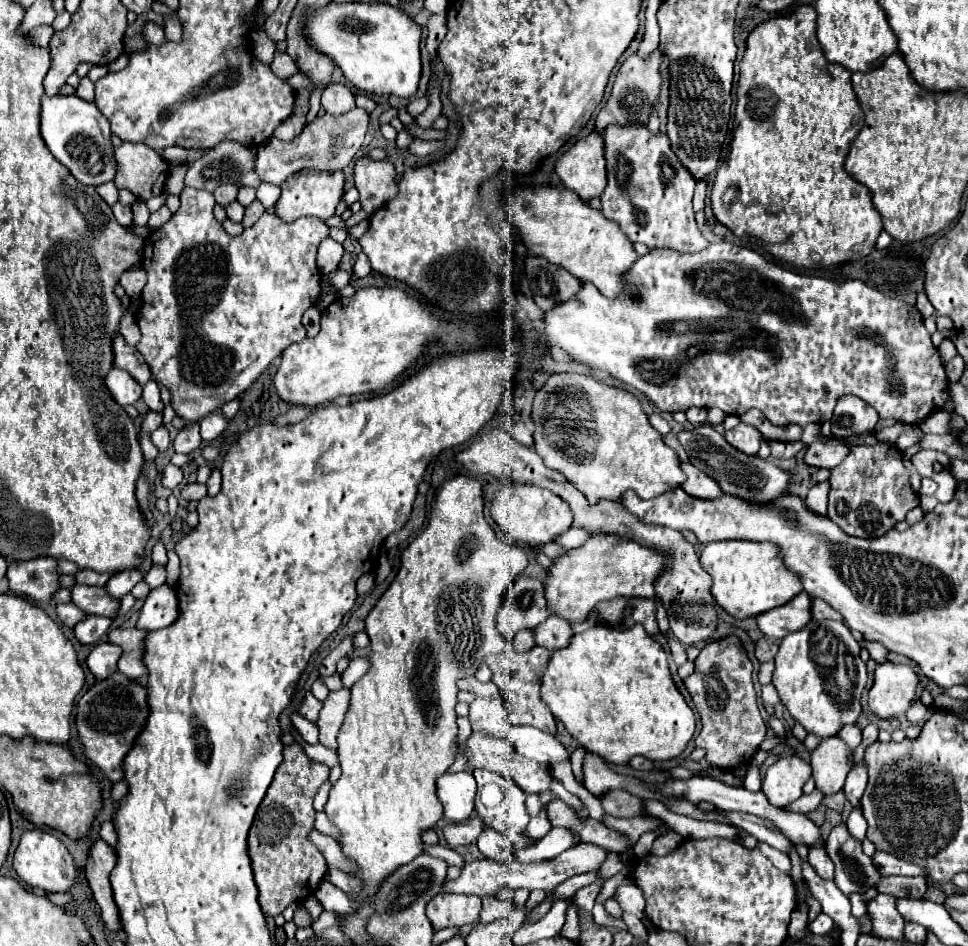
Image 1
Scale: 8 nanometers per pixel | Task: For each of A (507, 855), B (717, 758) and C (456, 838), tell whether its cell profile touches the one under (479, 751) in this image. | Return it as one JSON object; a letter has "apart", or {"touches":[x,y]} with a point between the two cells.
{"A":"apart","B":"apart","C":"apart"}

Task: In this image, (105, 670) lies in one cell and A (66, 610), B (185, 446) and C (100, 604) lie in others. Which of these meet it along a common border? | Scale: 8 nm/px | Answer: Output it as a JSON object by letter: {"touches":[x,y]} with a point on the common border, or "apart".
{"A":"apart","B":"apart","C":"apart"}

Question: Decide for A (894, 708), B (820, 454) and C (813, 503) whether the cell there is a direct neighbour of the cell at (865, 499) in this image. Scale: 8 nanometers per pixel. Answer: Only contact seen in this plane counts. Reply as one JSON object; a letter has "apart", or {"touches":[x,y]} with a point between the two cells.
{"A":"apart","B":{"touches":[843,458]},"C":{"touches":[827,496]}}

